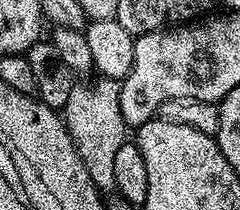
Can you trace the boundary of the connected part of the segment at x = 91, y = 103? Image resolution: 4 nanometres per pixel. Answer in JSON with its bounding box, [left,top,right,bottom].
[62,79,130,194]

